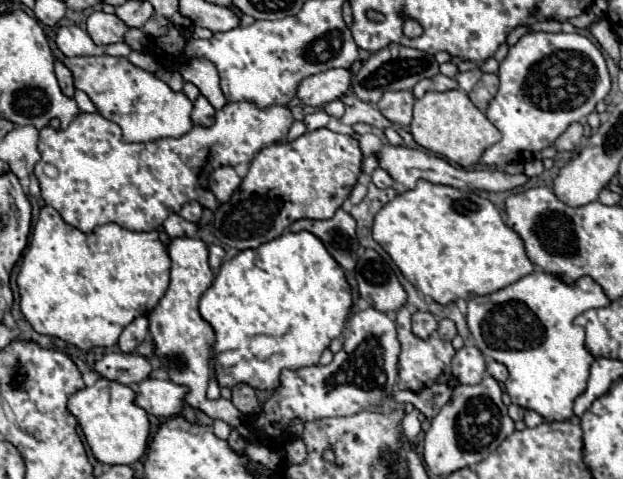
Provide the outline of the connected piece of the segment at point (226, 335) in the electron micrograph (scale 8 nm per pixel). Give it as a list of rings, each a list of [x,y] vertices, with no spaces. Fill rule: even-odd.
[[[286,232],[258,248],[242,250],[230,260],[224,260],[214,284],[200,298],[200,314],[214,328],[214,366],[220,386],[232,388],[238,382],[248,382],[254,388],[270,390],[278,384],[282,368],[304,368],[318,364],[322,352],[344,330],[352,306],[352,292],[344,270],[324,248],[322,240],[310,232]]]

